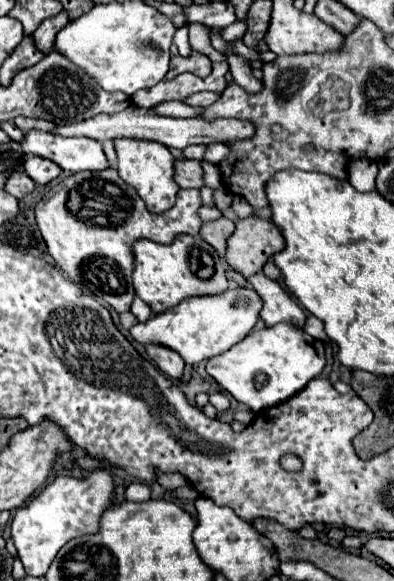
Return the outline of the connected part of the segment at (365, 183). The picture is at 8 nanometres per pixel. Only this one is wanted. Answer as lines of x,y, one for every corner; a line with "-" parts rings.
359,160
349,172
349,184
359,192
373,192
377,178
377,162

